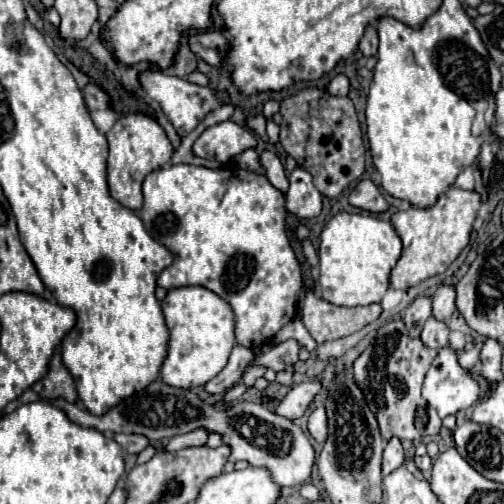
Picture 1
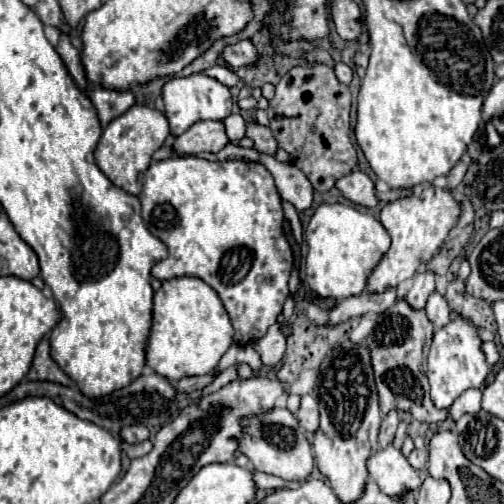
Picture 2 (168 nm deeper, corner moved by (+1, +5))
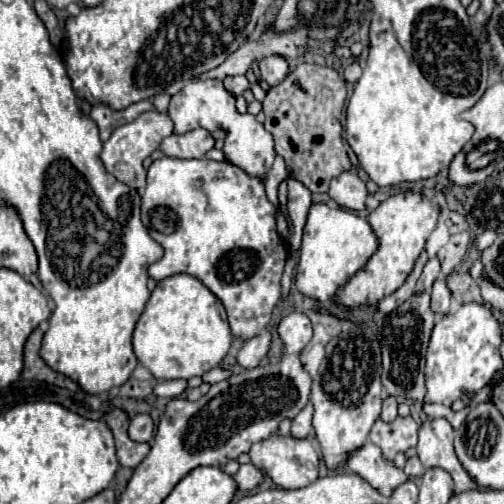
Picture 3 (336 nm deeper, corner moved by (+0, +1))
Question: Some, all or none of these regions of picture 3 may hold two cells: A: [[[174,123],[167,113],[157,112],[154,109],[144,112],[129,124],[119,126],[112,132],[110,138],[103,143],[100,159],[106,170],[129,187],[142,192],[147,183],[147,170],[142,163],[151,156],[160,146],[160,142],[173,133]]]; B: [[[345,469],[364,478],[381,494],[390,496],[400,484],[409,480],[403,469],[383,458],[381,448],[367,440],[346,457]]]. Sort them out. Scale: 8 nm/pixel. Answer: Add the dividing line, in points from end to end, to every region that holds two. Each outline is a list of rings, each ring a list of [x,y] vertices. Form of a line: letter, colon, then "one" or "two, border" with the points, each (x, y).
A: one
B: one

